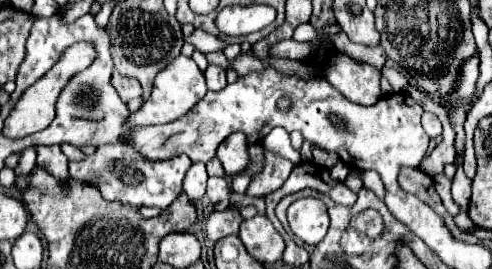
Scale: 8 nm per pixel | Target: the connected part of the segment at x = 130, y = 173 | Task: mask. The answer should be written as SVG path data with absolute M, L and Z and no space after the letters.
M119 139L115 143L99 145L93 155L87 155L81 161L69 161L69 175L75 181L87 181L95 189L99 189L105 201L129 203L135 207L167 209L181 193L183 177L189 165L191 161L185 155L175 155L163 161L145 159L137 149L133 149L127 139Z

